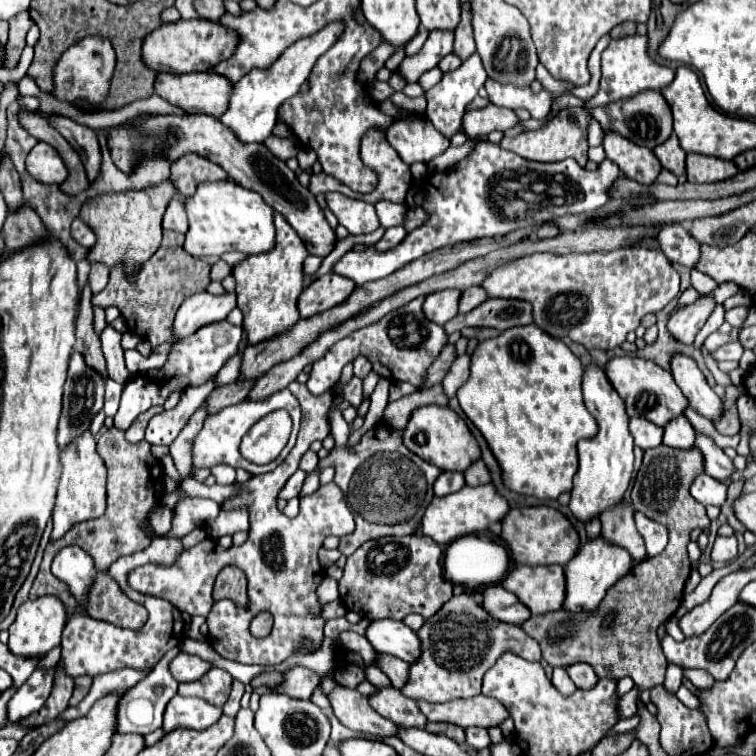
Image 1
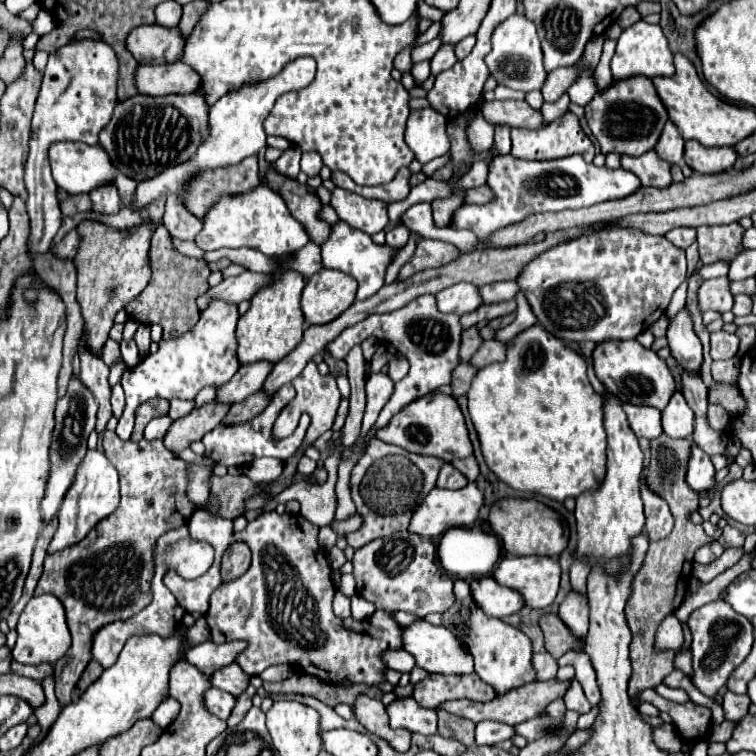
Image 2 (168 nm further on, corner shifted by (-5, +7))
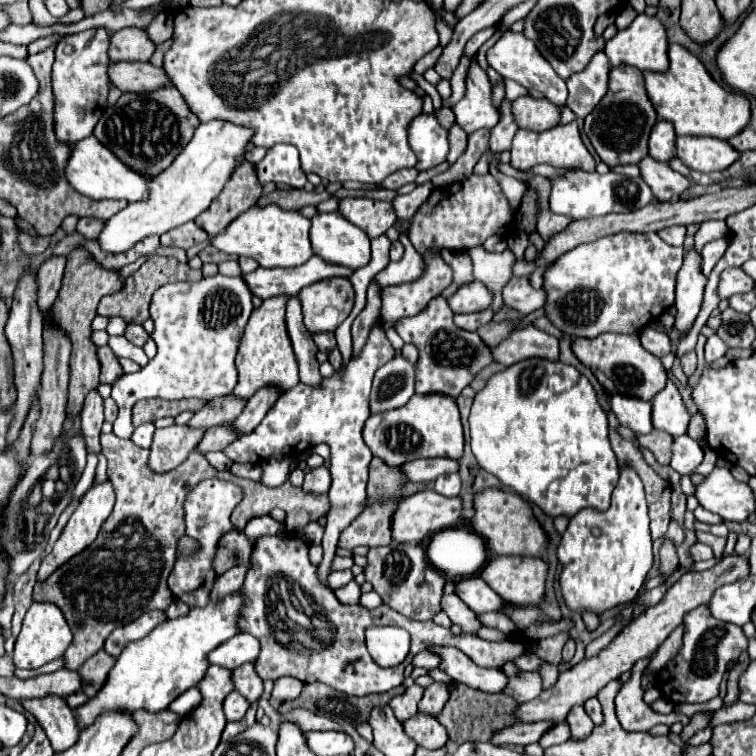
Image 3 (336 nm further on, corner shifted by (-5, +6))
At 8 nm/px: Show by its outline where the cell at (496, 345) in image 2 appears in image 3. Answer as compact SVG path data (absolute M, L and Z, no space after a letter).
M528 325L514 331L508 339L504 339L498 347L492 349L492 359L506 367L528 357L544 357L556 361L558 339L536 329L534 325Z

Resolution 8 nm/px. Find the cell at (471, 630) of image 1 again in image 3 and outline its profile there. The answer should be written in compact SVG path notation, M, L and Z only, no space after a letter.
M432 683L430 687L426 687L424 697L418 703L418 711L424 711L428 715L438 715L438 711L450 699L450 687L452 683Z

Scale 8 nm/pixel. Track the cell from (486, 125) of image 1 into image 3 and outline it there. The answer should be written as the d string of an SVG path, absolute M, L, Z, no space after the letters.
M530 95L512 101L512 115L520 129L546 131L560 121L560 111L548 99L534 99Z

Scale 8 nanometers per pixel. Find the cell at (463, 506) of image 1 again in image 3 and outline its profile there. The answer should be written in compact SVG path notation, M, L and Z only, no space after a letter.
M424 489L400 503L392 519L392 537L398 543L420 543L422 539L454 527L462 517L462 497L444 497L434 489Z

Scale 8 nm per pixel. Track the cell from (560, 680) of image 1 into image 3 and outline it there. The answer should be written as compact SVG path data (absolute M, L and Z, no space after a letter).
M582 705L572 707L572 711L568 713L566 721L568 721L568 725L570 725L570 731L572 731L572 737L574 737L574 739L582 739L582 737L586 737L586 735L594 729L592 719L588 717L588 713L584 711Z

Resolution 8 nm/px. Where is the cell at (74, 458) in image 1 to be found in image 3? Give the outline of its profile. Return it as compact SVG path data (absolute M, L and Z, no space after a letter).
M106 479L102 483L96 483L92 485L82 497L80 497L80 503L76 507L76 511L72 513L72 517L68 519L60 539L54 543L54 549L52 553L48 553L44 559L42 559L42 565L40 565L40 571L38 571L38 579L46 579L56 567L60 567L60 563L66 563L72 555L84 551L98 535L102 523L108 519L108 515L112 513L112 507L114 507L114 501L116 501L116 495L114 495L114 487L112 483Z

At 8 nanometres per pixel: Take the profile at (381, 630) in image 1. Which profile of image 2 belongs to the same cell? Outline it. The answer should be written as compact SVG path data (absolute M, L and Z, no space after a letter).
M418 620L410 626L404 628L402 634L404 640L404 650L410 652L416 658L416 664L424 670L428 670L430 674L472 674L474 666L472 666L472 654L466 650L466 646L460 642L460 638L446 630L444 626L432 626L426 620Z

